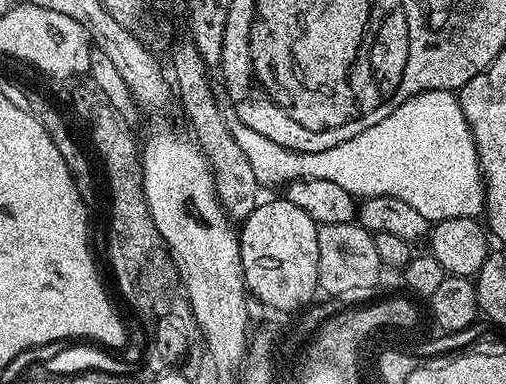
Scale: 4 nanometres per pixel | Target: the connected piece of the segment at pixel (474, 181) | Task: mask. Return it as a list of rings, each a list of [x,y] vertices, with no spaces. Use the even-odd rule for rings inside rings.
[[[431,90],[415,94],[403,106],[391,110],[383,122],[363,130],[363,134],[355,134],[355,138],[347,138],[347,142],[339,142],[339,146],[331,146],[331,150],[296,152],[279,146],[279,142],[271,142],[271,138],[263,138],[251,126],[234,123],[231,129],[261,186],[285,186],[290,180],[327,178],[327,182],[343,186],[355,198],[399,198],[430,218],[477,218],[487,208],[477,147],[460,99],[452,92]]]

